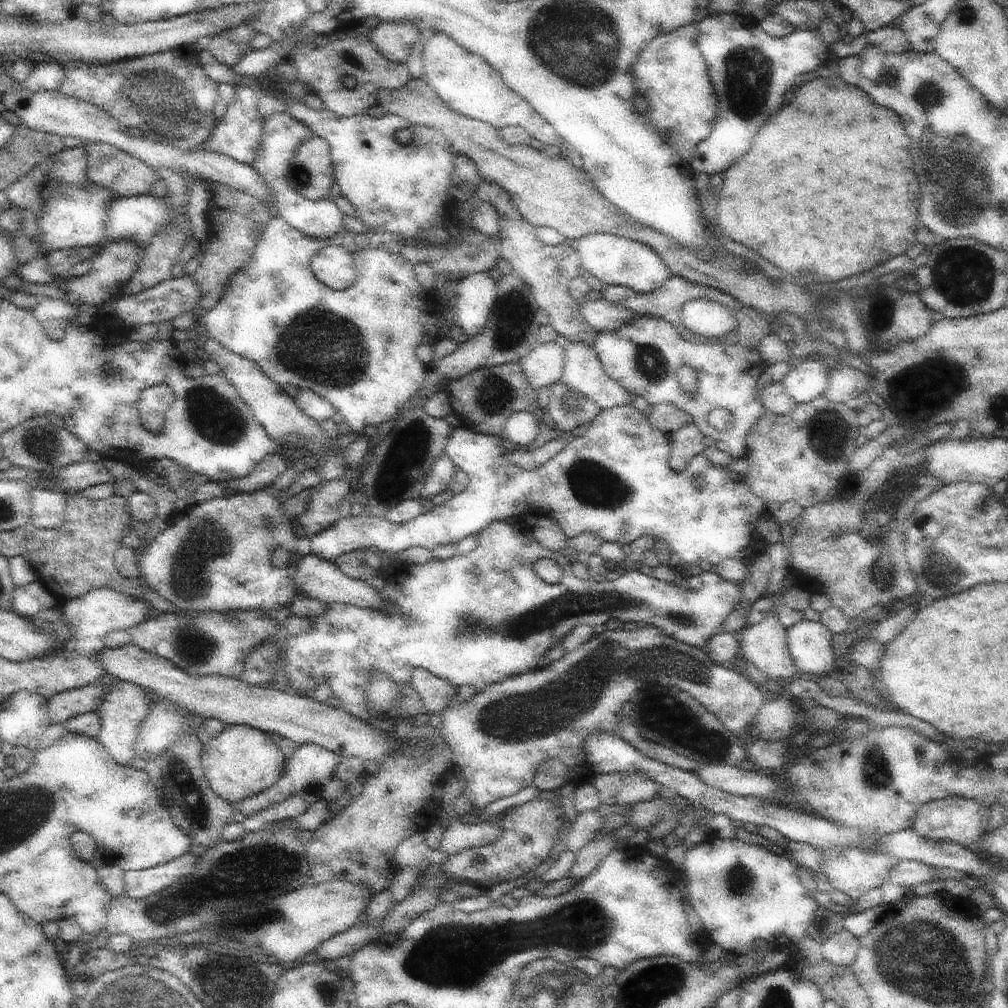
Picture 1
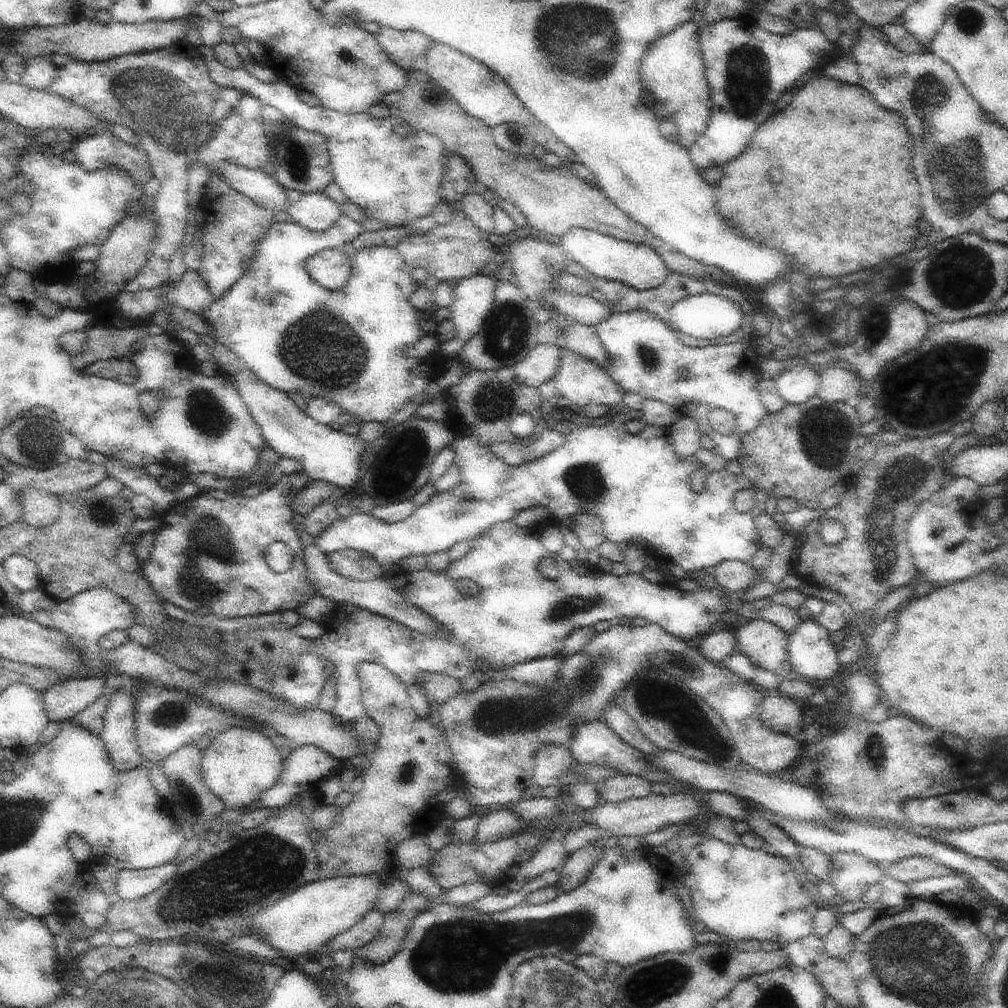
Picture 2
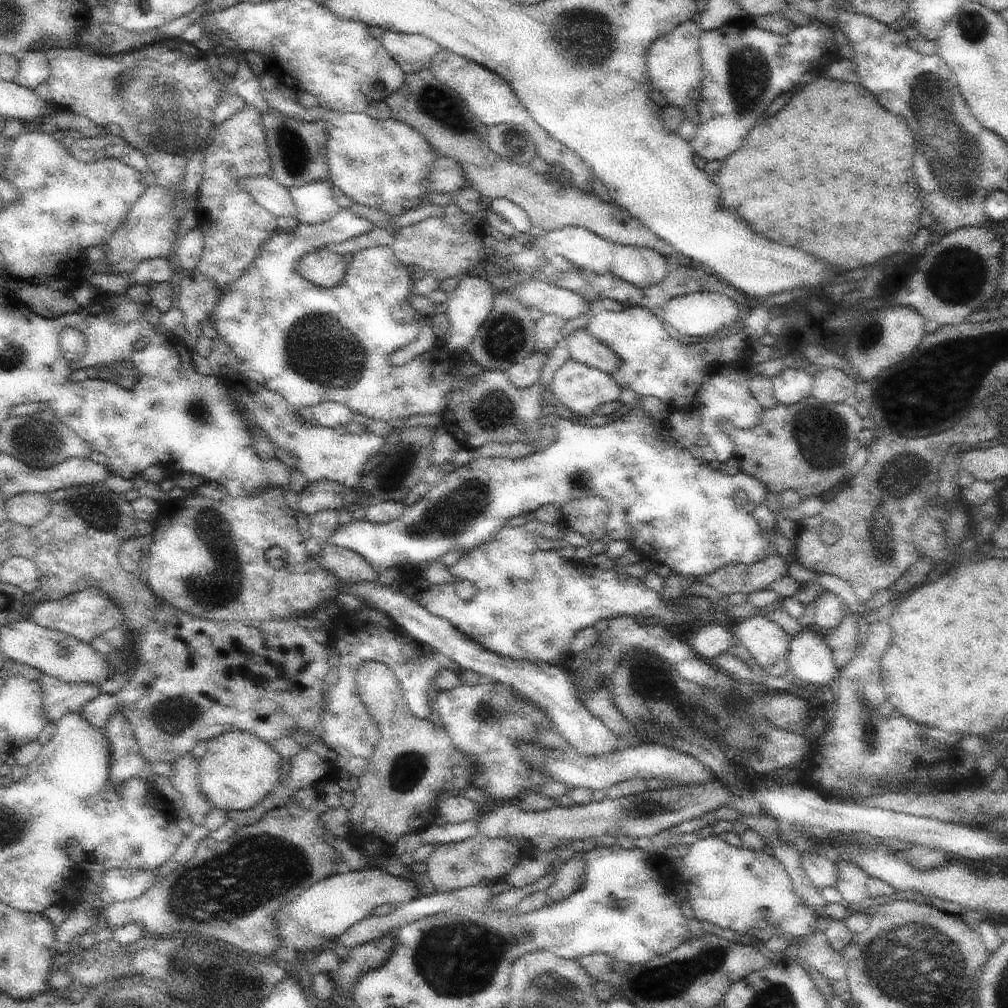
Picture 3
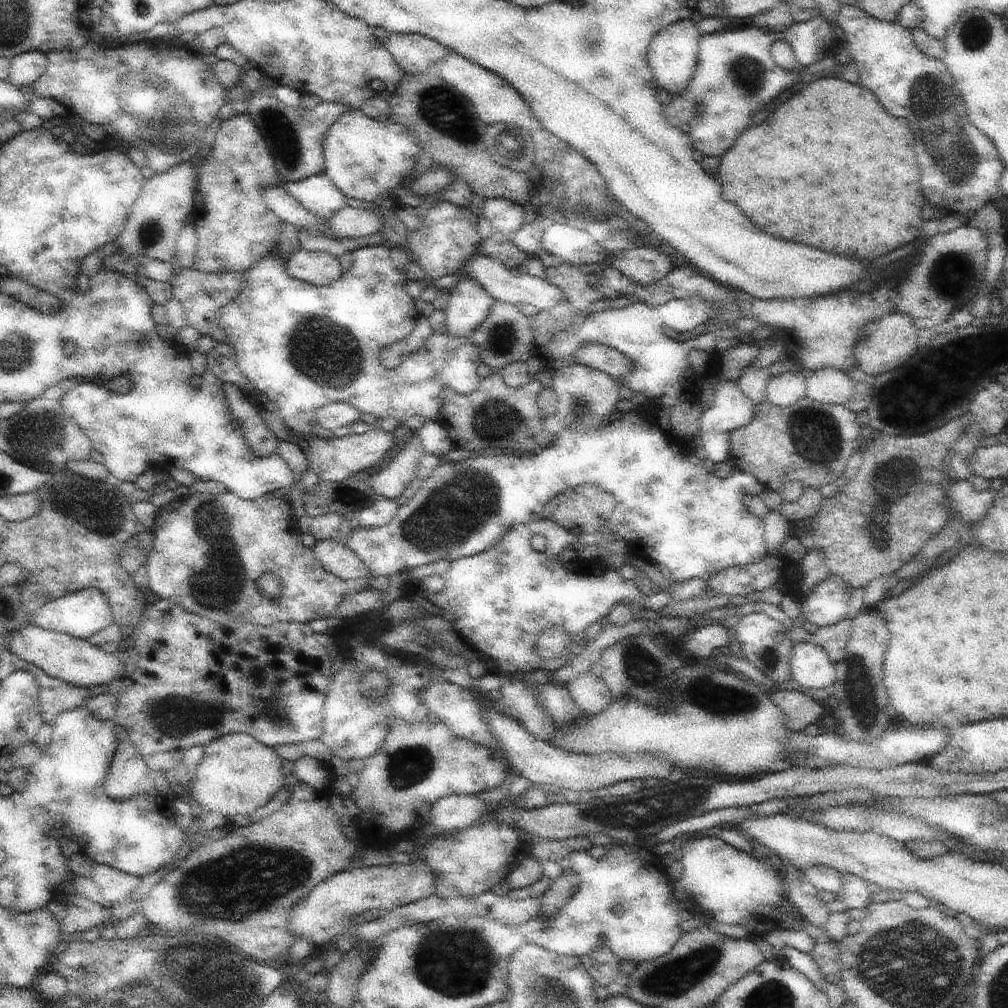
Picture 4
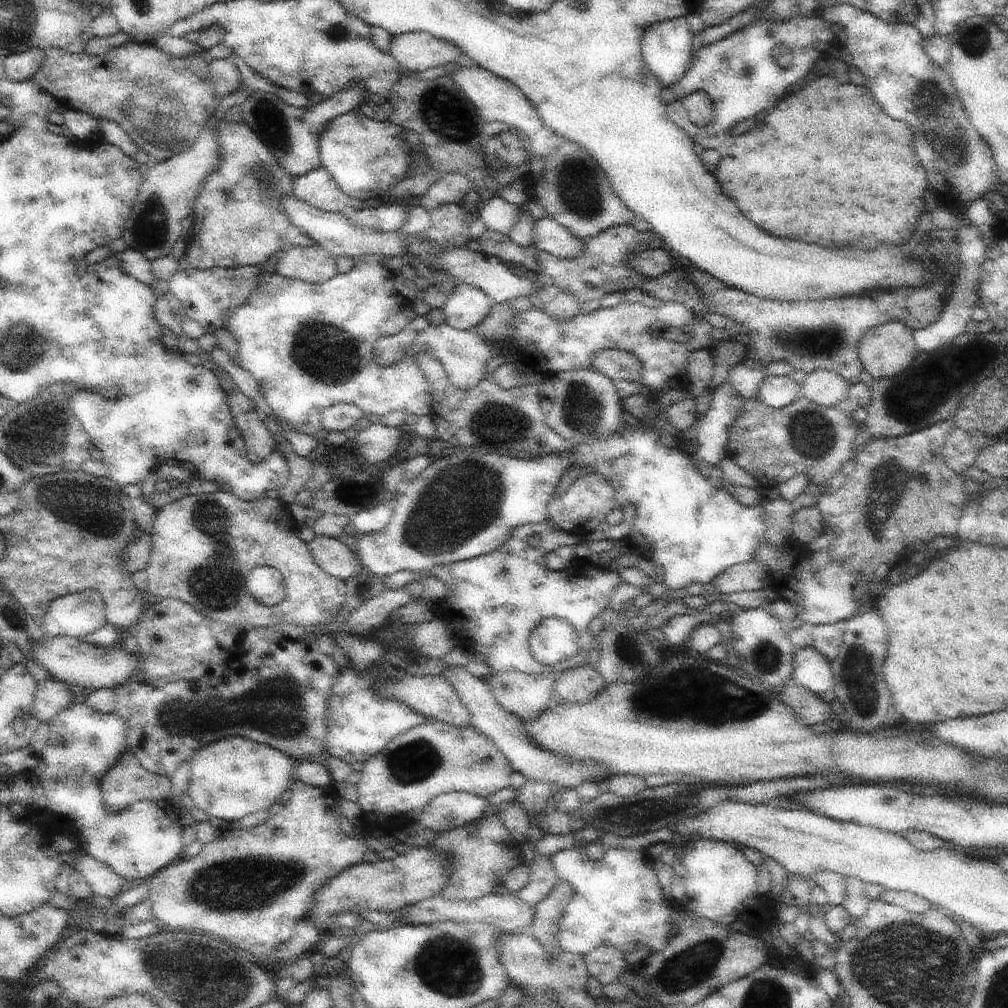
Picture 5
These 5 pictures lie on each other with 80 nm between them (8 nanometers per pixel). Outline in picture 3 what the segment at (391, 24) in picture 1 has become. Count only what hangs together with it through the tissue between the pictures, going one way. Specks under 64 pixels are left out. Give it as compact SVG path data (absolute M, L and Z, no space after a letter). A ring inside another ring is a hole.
M390 29L379 39L405 74L428 69L432 57L442 49L437 42L418 33L404 34Z

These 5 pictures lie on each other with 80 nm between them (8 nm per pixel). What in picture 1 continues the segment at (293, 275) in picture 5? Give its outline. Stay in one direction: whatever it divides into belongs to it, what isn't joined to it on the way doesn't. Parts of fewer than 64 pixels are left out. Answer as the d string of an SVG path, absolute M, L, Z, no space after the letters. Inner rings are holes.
M338 242L320 249L312 257L311 269L320 282L337 291L350 288L357 279L353 254Z

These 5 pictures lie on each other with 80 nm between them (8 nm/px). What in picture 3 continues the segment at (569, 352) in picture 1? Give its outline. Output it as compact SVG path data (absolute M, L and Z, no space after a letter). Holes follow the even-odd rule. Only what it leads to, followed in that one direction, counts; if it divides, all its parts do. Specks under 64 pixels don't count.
M569 359L554 374L550 390L565 407L580 416L591 416L600 406L620 400L622 388L614 381L612 375L599 368L585 365L574 359Z

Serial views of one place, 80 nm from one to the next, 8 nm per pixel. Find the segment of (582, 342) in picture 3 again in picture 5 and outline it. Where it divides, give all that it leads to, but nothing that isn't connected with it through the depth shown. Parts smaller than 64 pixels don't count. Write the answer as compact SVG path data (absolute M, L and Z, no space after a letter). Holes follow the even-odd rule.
M602 349L594 353L593 367L613 381L634 381L644 386L643 366L635 354L620 349Z

